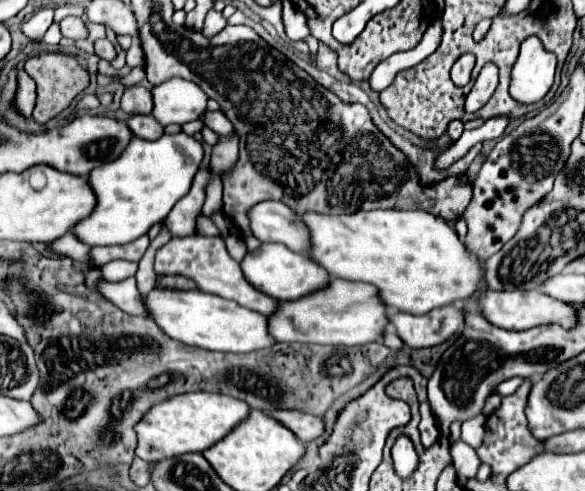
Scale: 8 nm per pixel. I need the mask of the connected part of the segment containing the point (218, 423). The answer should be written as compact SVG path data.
M183 393L173 395L157 405L153 405L141 421L133 427L137 433L137 449L135 455L141 457L147 463L153 463L157 459L169 459L179 453L201 453L205 447L211 447L221 439L221 435L227 435L233 431L233 427L245 419L249 413L249 405L241 403L239 399L217 395L217 393Z

